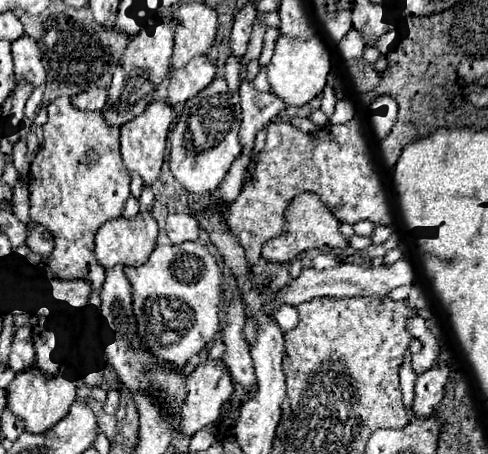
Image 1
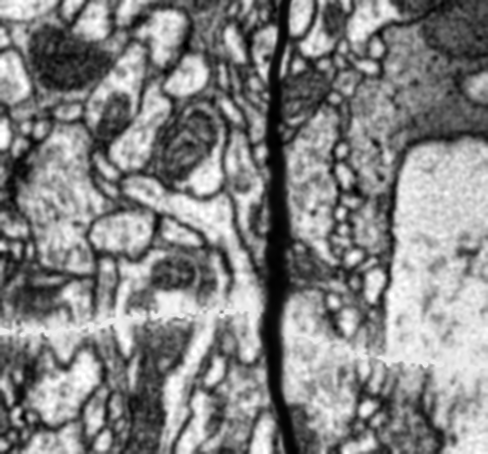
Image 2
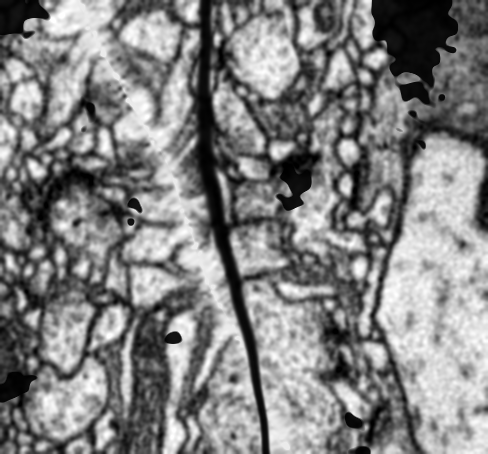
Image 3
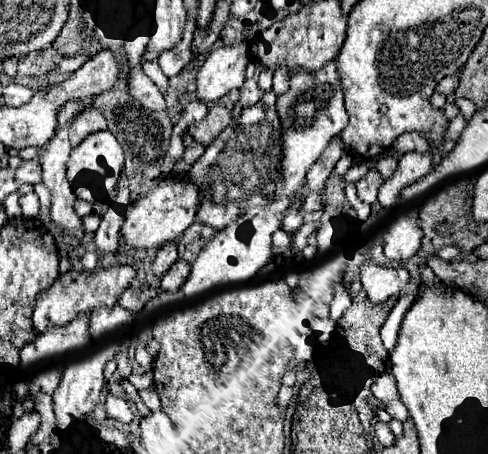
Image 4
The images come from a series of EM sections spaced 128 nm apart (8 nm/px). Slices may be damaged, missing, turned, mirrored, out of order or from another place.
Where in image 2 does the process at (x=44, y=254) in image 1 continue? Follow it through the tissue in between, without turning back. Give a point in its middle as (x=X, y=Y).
(x=14, y=226)

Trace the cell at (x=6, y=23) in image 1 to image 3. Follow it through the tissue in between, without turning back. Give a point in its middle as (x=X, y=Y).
(x=19, y=71)

